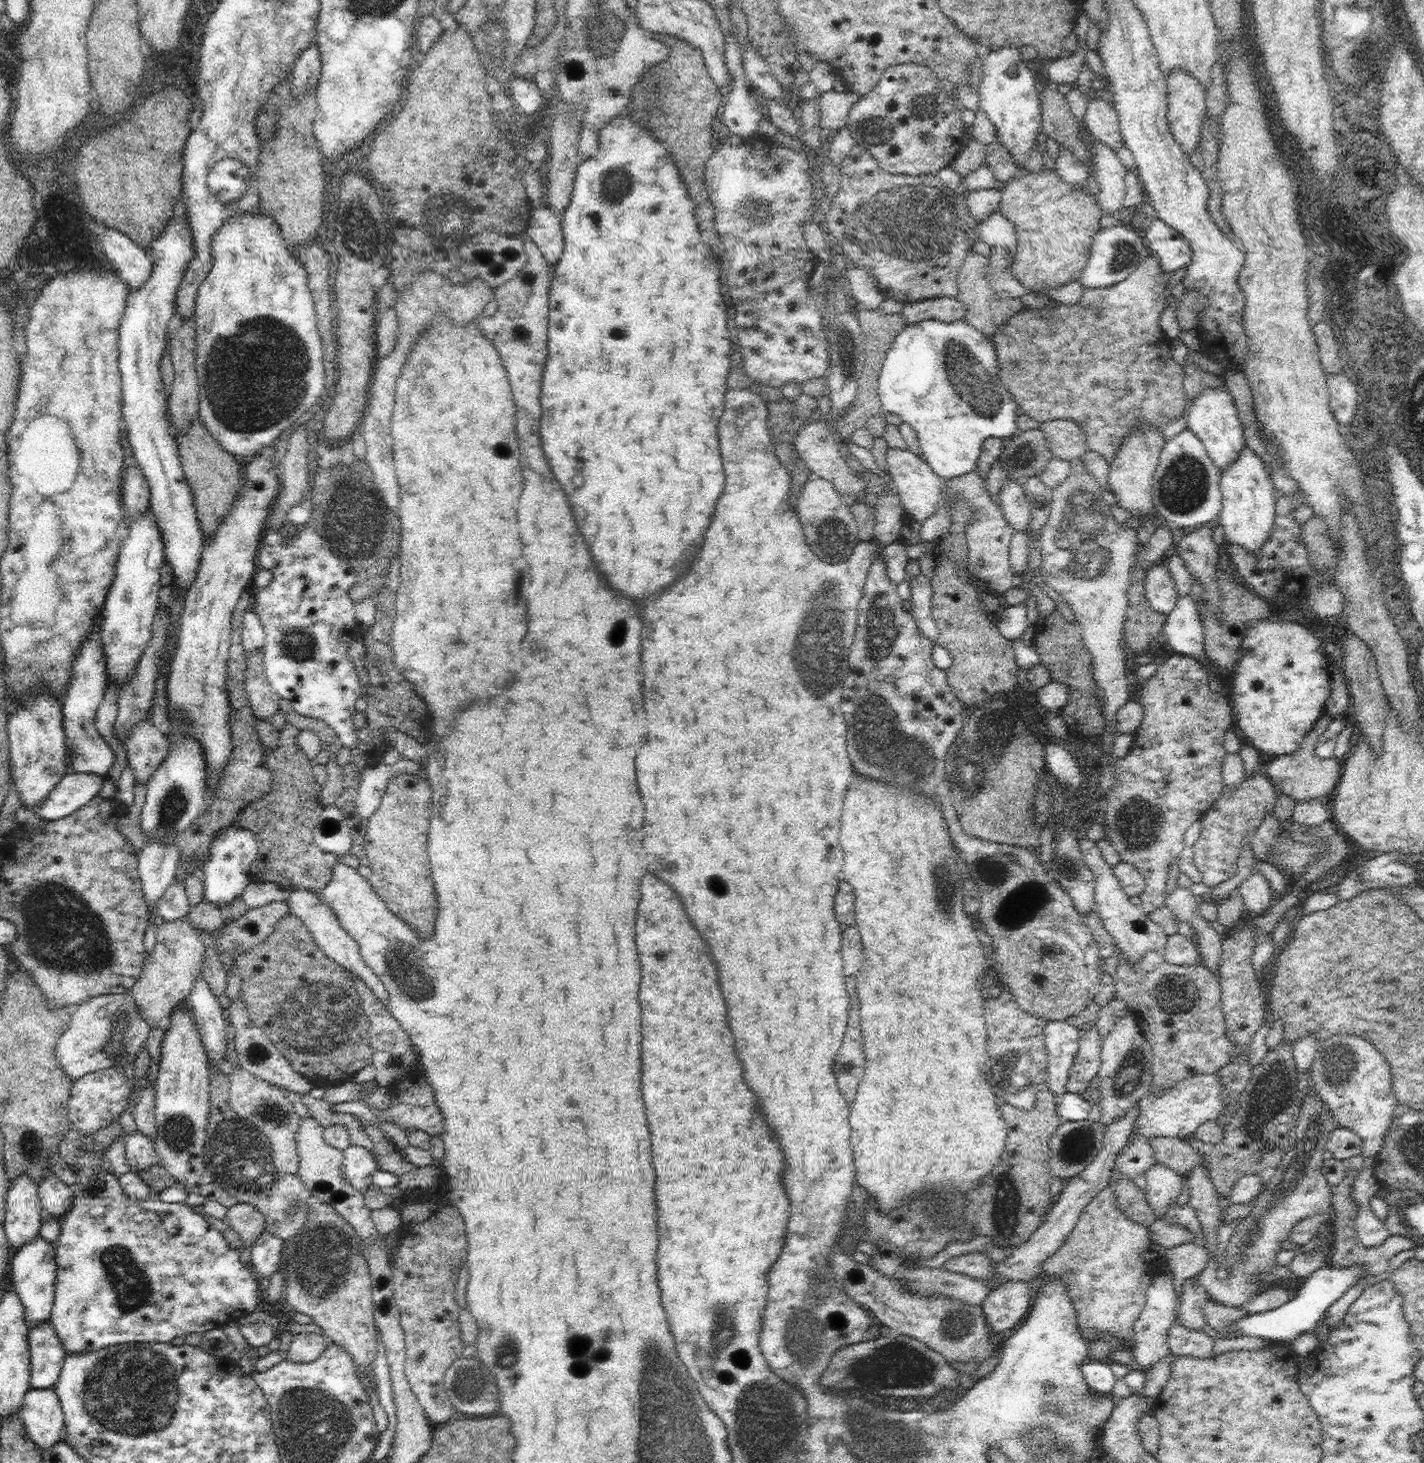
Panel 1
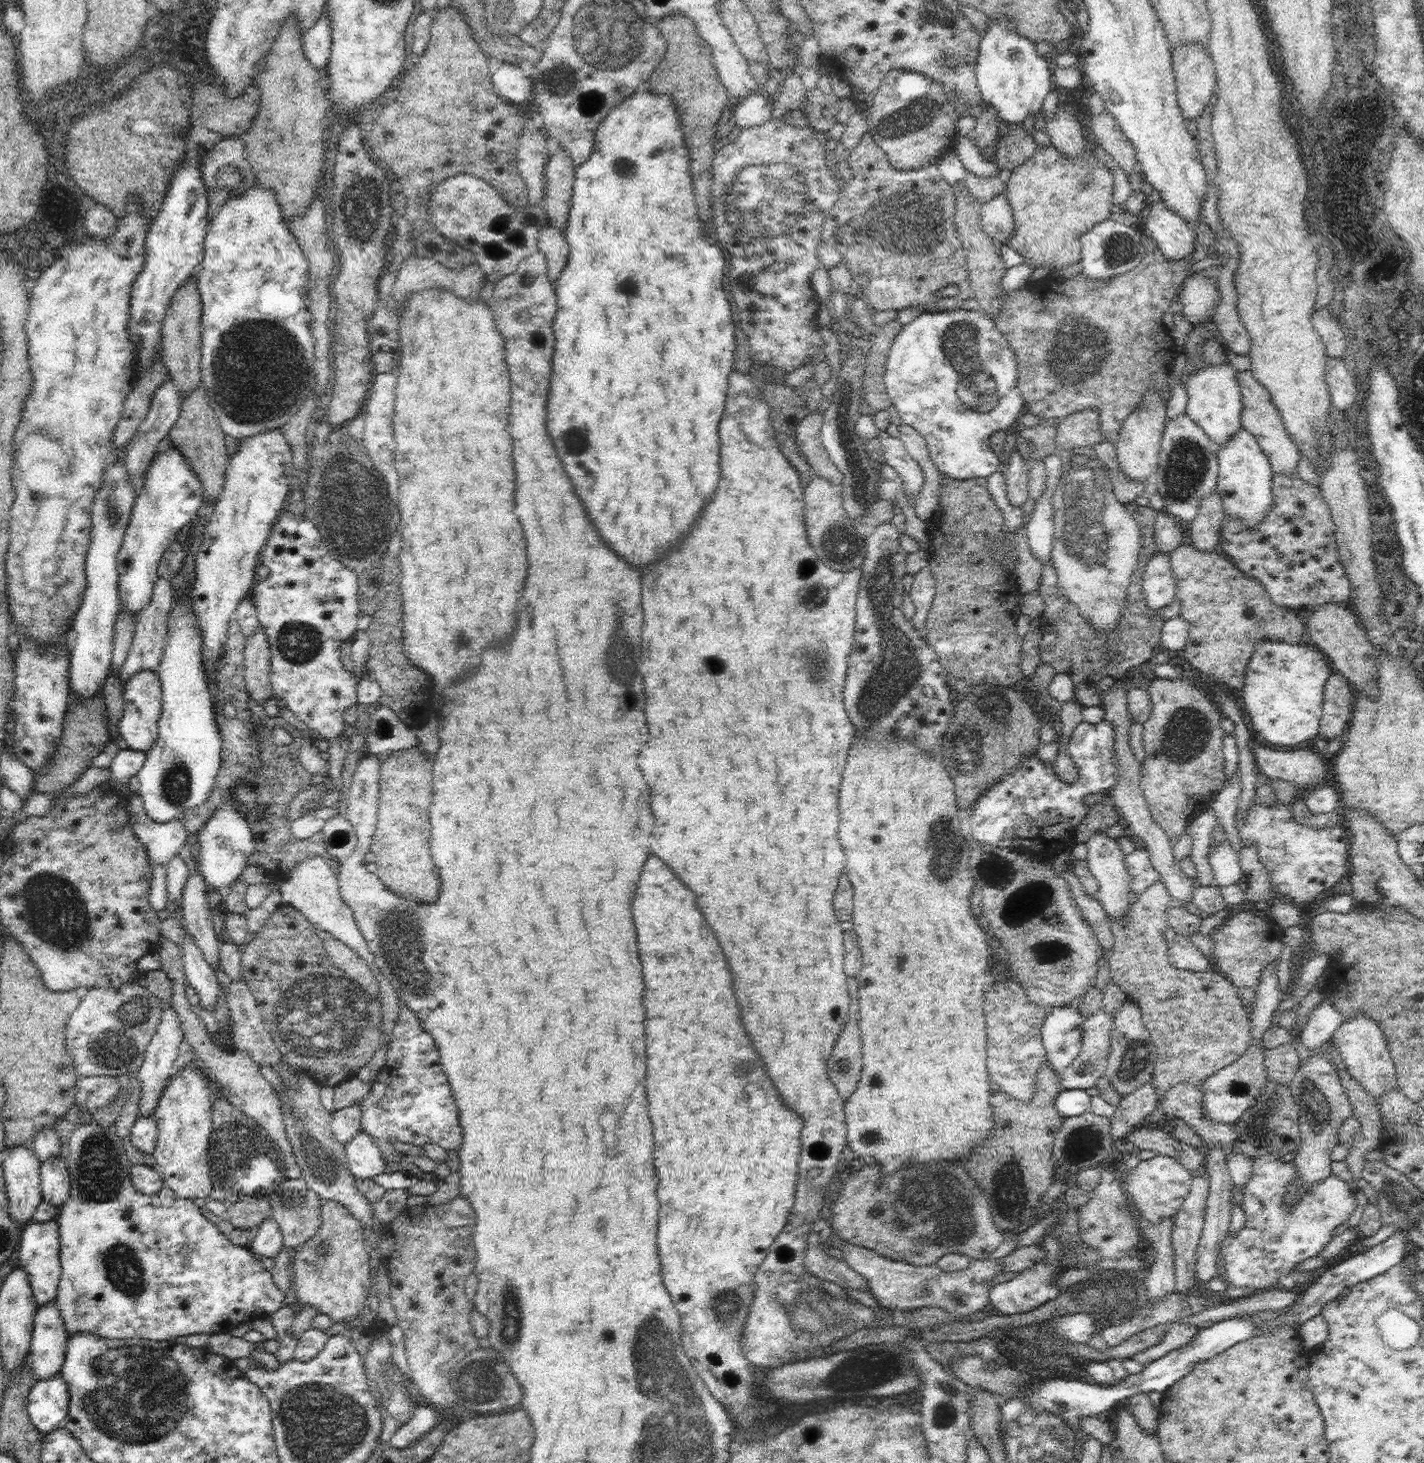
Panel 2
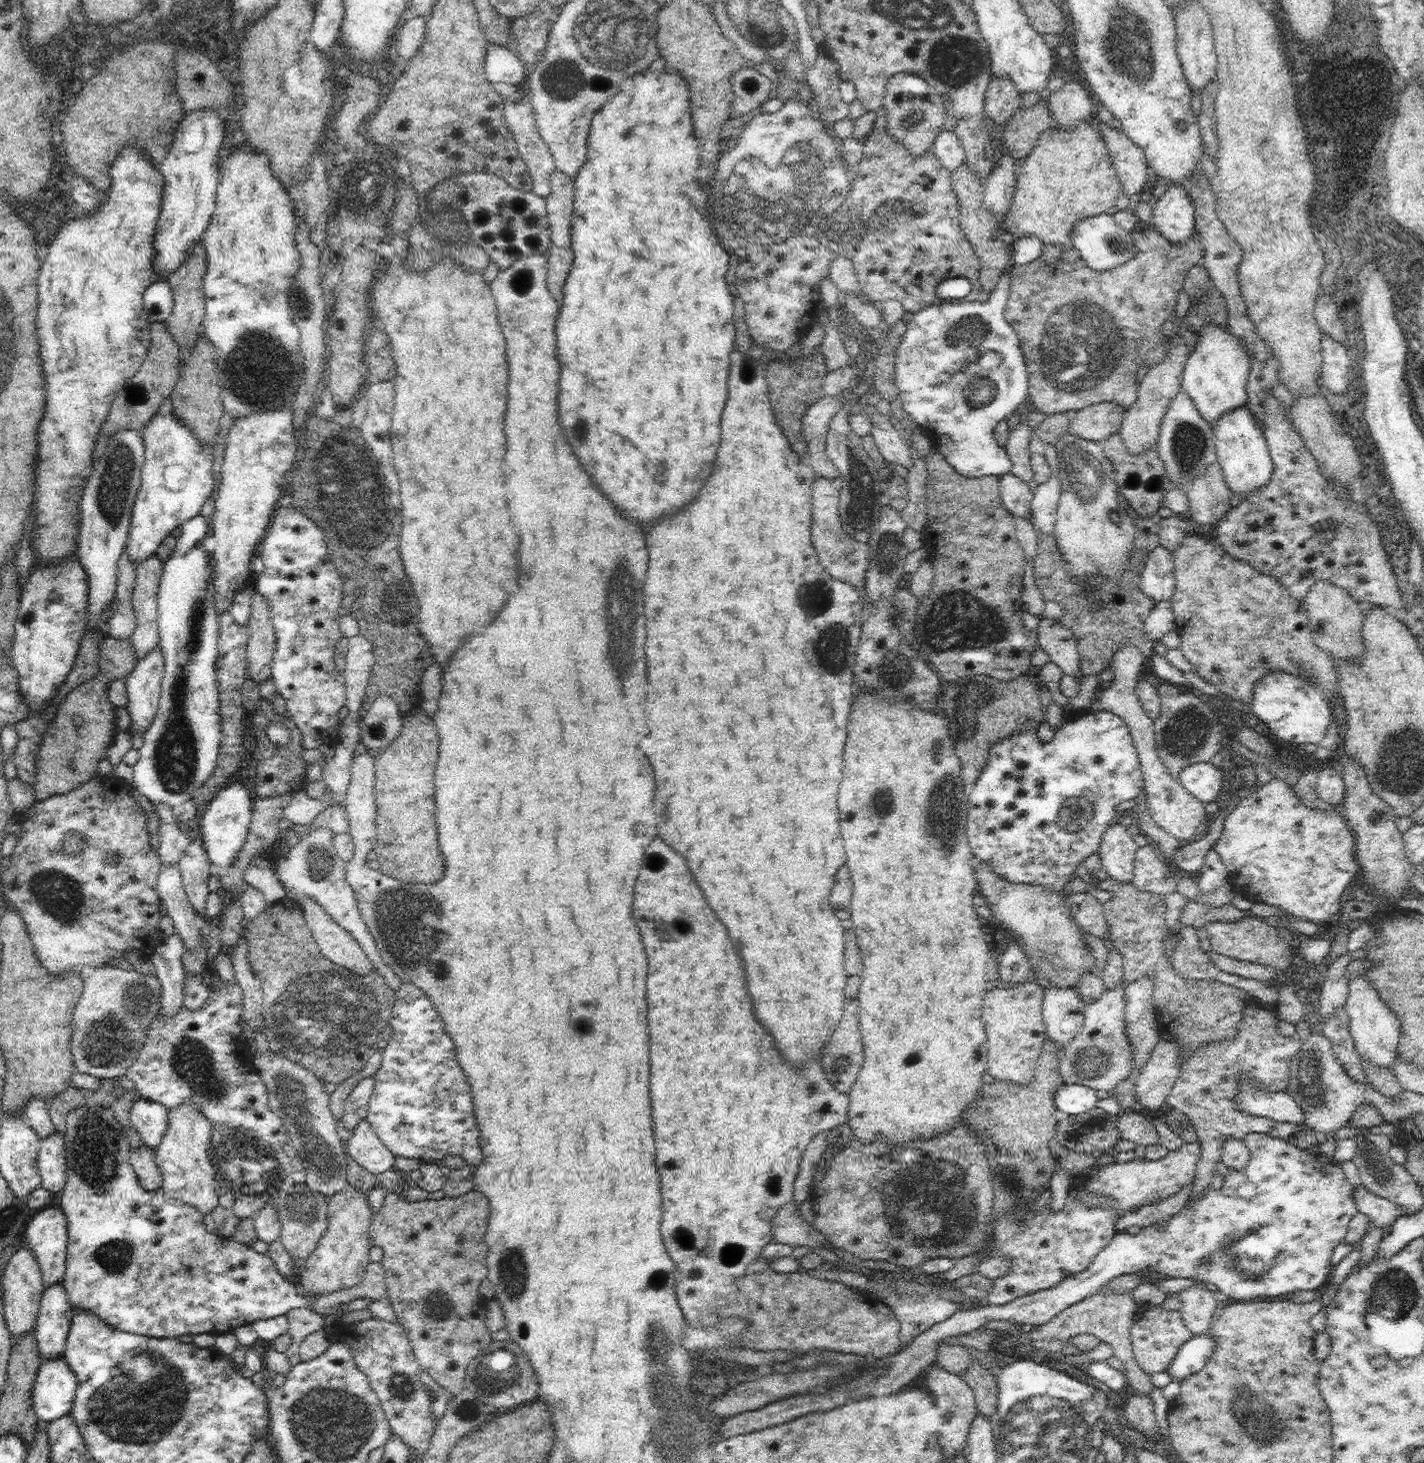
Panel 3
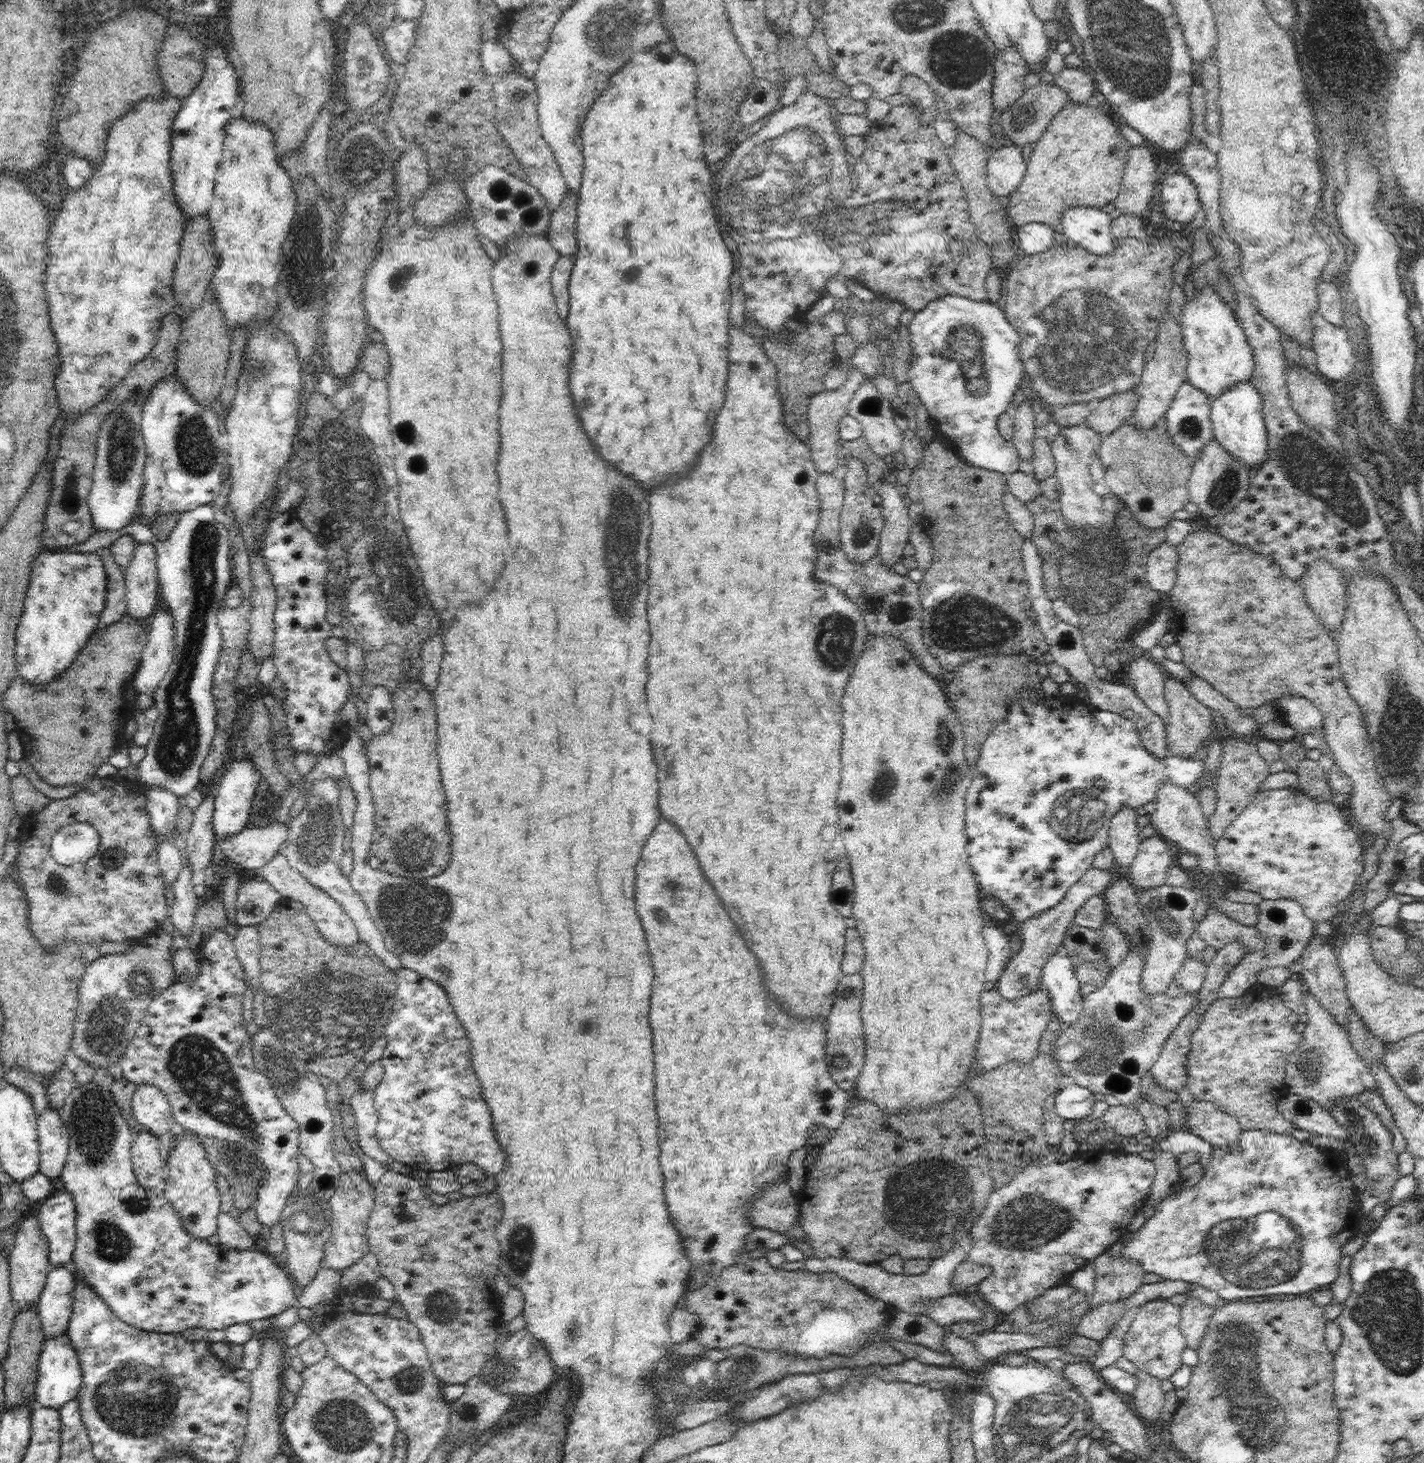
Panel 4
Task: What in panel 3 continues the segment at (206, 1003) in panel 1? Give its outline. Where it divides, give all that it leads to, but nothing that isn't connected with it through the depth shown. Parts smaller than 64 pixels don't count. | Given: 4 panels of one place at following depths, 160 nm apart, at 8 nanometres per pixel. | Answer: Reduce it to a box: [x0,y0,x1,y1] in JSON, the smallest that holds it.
[157,863,201,951]

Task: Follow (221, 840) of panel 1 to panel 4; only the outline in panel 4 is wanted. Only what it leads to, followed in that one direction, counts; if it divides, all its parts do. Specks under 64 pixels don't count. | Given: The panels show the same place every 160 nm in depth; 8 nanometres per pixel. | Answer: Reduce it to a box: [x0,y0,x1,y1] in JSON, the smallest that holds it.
[213,755,262,841]

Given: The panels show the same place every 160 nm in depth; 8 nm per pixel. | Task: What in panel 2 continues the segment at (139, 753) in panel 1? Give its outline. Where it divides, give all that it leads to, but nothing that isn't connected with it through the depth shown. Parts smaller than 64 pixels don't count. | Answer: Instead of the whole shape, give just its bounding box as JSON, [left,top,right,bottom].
[119,670,162,752]

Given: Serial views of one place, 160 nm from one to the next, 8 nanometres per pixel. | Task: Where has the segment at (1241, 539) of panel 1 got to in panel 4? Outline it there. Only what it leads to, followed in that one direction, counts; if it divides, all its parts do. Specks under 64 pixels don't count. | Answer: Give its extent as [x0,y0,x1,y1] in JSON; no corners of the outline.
[1211,382,1269,471]

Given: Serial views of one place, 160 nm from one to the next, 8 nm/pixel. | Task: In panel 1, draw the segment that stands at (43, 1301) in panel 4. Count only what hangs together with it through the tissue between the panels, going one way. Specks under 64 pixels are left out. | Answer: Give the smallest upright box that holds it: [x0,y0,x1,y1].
[29,1320,67,1388]

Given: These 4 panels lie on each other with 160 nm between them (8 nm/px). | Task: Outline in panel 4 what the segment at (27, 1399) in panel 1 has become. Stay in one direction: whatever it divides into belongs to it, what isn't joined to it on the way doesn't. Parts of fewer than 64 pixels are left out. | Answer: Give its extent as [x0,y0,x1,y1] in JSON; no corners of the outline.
[35,1334,83,1410]

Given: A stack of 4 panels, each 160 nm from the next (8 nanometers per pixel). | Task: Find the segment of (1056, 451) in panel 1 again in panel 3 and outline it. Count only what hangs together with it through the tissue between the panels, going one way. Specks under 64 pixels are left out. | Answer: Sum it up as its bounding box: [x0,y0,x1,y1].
[1066,402,1125,444]

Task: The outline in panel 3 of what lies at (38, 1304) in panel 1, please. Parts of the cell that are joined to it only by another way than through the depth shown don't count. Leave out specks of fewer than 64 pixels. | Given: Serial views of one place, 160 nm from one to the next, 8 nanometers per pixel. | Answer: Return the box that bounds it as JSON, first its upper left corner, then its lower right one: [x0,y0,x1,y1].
[25,1202,68,1285]

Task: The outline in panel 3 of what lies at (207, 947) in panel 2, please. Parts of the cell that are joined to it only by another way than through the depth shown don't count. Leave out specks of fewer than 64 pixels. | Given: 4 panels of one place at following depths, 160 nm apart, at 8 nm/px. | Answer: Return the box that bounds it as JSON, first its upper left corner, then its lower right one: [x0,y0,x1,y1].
[179,831,213,919]

